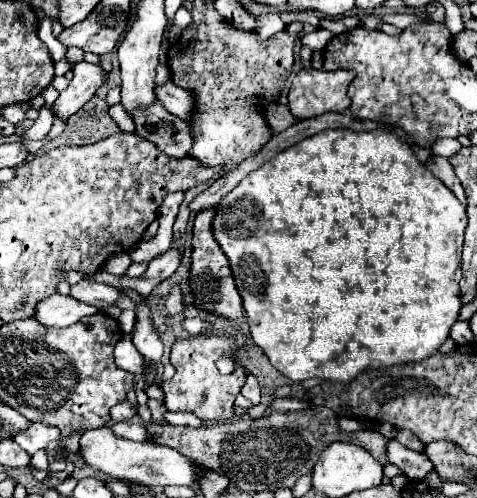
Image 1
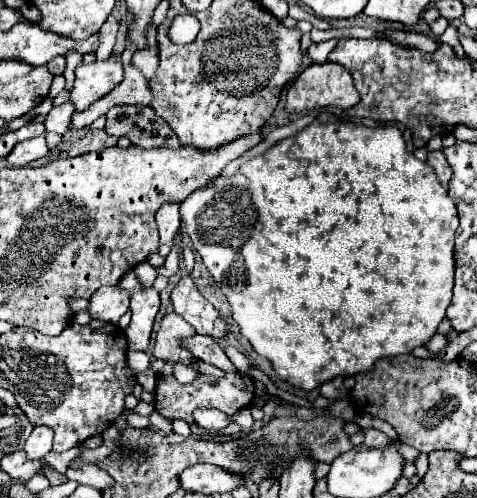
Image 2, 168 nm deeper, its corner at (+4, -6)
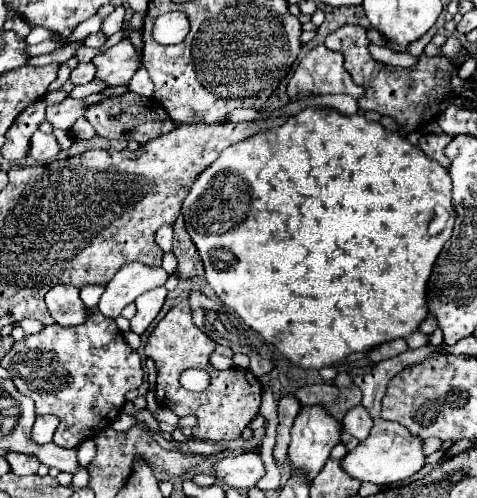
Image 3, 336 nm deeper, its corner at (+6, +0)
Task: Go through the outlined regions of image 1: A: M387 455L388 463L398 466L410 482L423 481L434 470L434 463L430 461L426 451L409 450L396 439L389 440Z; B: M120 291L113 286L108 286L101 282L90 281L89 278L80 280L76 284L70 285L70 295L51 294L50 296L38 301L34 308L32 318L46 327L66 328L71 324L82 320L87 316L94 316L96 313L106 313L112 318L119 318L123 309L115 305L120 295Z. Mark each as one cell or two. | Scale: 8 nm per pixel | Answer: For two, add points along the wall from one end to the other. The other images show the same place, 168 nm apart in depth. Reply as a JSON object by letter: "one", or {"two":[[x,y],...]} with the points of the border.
{"A":"one","B":{"two":[[69,296],[82,302],[95,304],[98,307],[114,305]]}}

